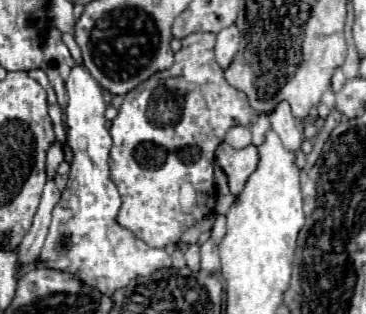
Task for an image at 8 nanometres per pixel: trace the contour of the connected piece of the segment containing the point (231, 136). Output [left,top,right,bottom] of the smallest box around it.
[225,127,251,149]

